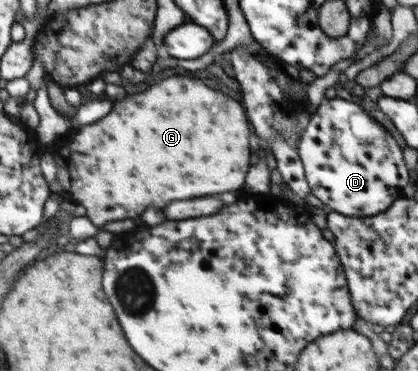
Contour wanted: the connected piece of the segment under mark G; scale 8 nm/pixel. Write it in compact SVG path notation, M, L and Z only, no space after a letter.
M171 76L117 102L115 110L93 124L80 127L73 138L65 134L60 142L40 146L43 153L52 155L56 162L56 182L61 186L59 195L62 200L85 207L87 218L98 228L103 228L106 222L137 218L149 206L165 208L173 200L237 190L245 184L249 170L249 134L249 122L239 102L211 90L197 78Z

